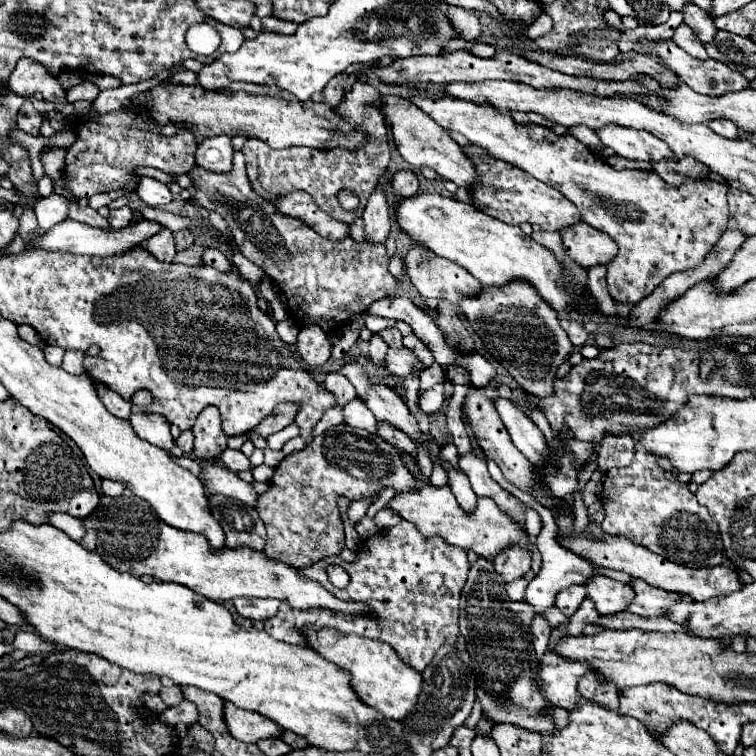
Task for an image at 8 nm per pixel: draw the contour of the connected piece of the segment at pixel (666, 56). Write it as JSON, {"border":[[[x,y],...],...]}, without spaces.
{"border":[[[640,41],[640,47],[650,47],[670,69],[682,77],[682,81],[692,87],[694,91],[710,97],[720,97],[722,93],[742,91],[750,87],[750,81],[746,81],[740,73],[734,73],[734,69],[722,65],[714,59],[694,59],[684,49],[678,49],[674,41]]]}

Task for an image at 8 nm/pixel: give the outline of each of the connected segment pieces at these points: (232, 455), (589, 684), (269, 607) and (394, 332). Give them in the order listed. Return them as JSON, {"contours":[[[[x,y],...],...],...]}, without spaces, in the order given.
{"contours":[[[[226,449],[226,453],[222,453],[220,459],[224,461],[224,465],[226,465],[230,471],[250,471],[250,469],[252,469],[250,459],[248,459],[242,451]]],[[[586,673],[586,677],[578,679],[578,691],[584,699],[594,701],[610,711],[618,711],[618,693],[614,685],[606,685],[598,681],[596,673]]],[[[236,597],[234,599],[234,607],[238,611],[238,615],[250,619],[250,621],[264,621],[268,617],[272,617],[278,607],[280,601],[274,599],[246,599],[246,597]]],[[[384,329],[384,331],[380,331],[380,335],[382,335],[382,339],[386,341],[386,345],[388,347],[402,347],[402,335],[400,335],[400,331],[398,329]]]]}

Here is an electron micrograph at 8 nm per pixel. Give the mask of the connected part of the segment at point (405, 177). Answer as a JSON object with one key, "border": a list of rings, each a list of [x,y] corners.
{"border":[[[398,171],[392,177],[392,187],[396,197],[412,197],[418,193],[418,177],[414,171]]]}

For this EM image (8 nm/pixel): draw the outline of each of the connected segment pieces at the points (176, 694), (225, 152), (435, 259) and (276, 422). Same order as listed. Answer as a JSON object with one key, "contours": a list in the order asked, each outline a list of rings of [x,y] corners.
{"contours":[[[[162,687],[160,689],[160,697],[162,697],[162,701],[166,705],[178,705],[178,703],[184,701],[180,687]]],[[[206,137],[196,149],[196,165],[212,173],[226,173],[232,169],[234,149],[230,137]]],[[[412,247],[406,257],[404,257],[404,269],[406,275],[410,277],[412,285],[418,289],[418,293],[422,297],[436,297],[436,299],[448,299],[450,303],[458,305],[458,301],[462,301],[462,297],[472,297],[478,295],[478,289],[482,287],[478,279],[470,277],[470,273],[466,273],[466,269],[462,269],[460,265],[442,259],[438,255],[434,255],[432,251],[426,251],[422,247]]],[[[280,403],[280,405],[274,407],[274,411],[270,413],[270,417],[266,417],[266,419],[254,429],[254,433],[262,435],[262,437],[270,437],[272,433],[278,433],[280,429],[288,427],[288,425],[294,421],[296,413],[298,413],[298,407],[296,407],[294,403]]]]}

